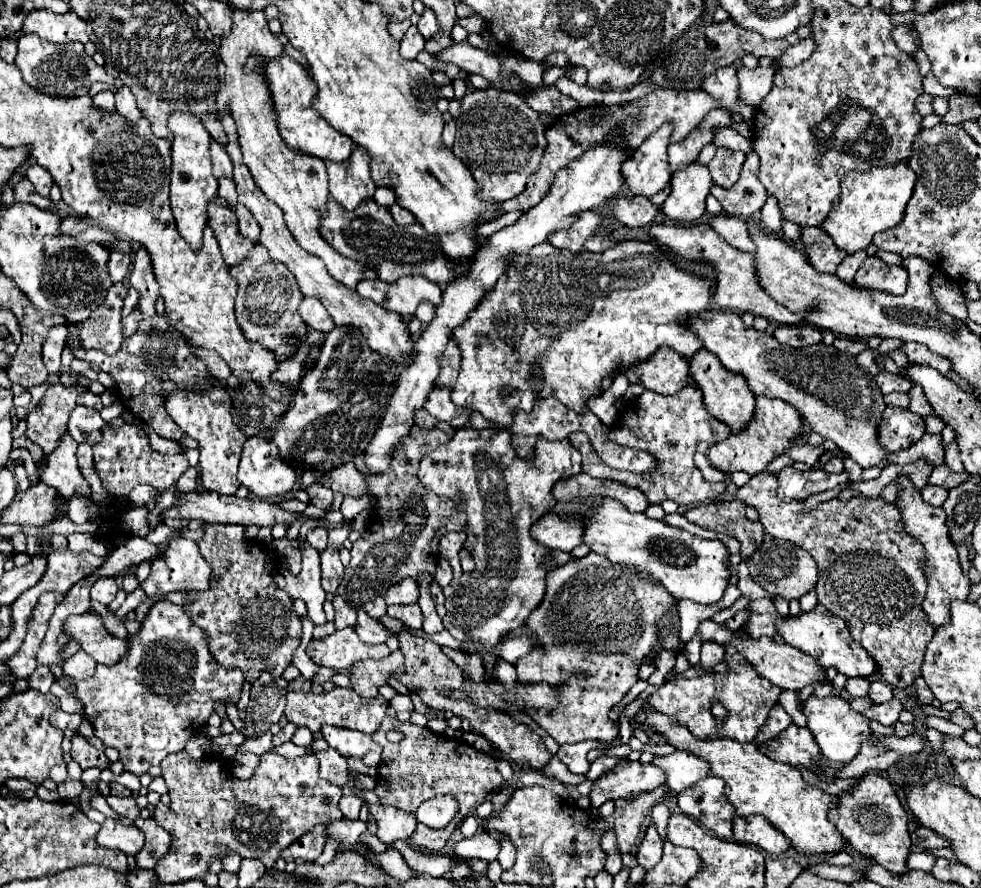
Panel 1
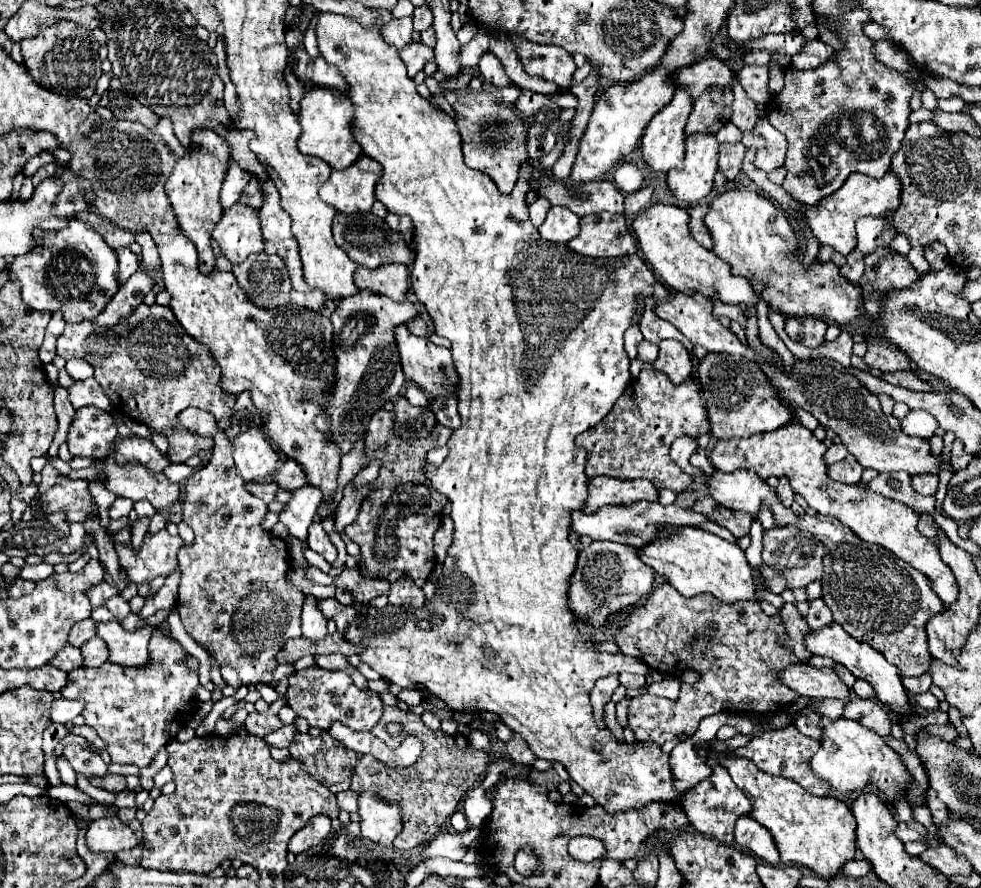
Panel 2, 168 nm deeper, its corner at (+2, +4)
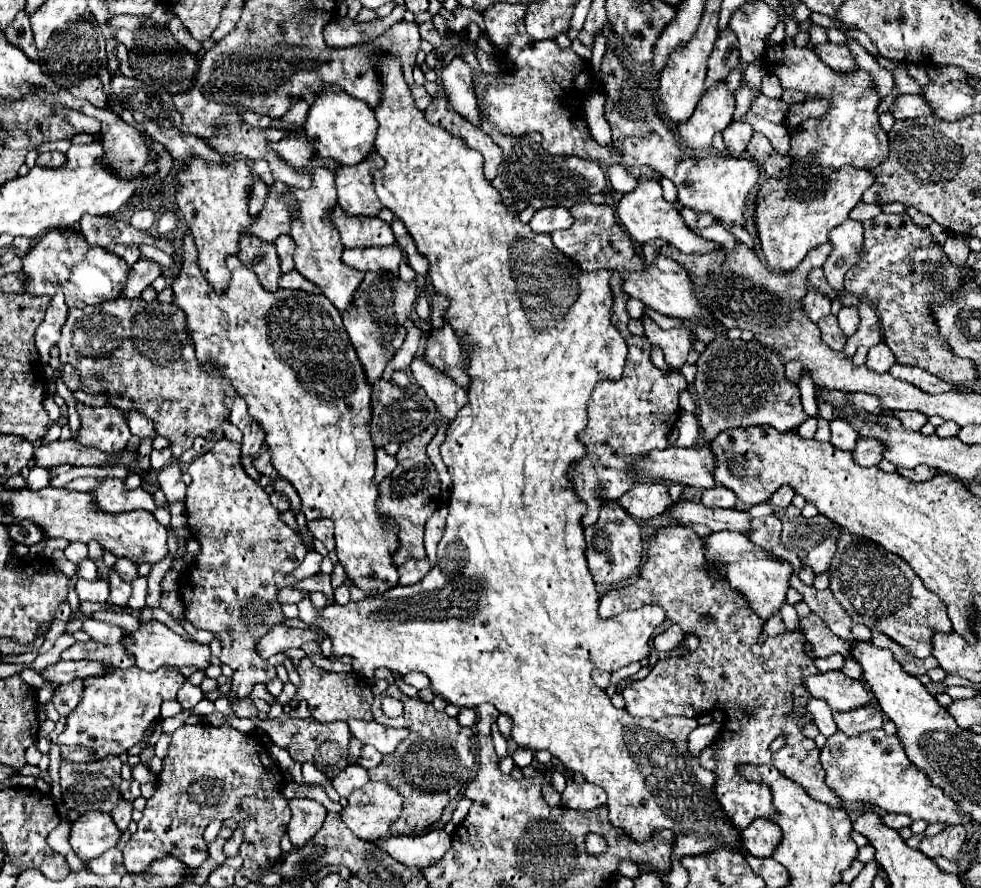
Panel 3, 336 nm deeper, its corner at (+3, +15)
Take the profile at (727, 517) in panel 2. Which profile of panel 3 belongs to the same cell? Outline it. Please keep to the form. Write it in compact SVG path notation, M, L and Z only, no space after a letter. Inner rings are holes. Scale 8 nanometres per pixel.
M713 486L709 490L703 492L701 502L707 508L737 508L737 496L733 496L733 492L729 492L725 486Z

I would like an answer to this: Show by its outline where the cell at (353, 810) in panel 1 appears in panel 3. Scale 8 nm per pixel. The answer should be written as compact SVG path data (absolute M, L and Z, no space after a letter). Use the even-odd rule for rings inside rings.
M357 764L343 768L343 770L331 780L331 784L333 784L333 788L337 790L339 796L349 796L353 790L361 788L361 786L367 784L367 782L369 782L367 770L361 768L361 766L357 766Z

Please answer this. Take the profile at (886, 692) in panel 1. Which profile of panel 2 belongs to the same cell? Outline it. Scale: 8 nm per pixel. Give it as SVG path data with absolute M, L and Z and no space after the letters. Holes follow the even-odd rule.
M856 679L856 685L852 689L860 699L874 699L874 689L868 681L862 681L862 679Z

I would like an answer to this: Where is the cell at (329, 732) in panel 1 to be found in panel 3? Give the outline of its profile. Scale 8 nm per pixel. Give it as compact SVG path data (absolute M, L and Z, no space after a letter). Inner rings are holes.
M347 720L347 724L349 724L351 734L357 736L357 740L377 748L381 754L395 752L397 744L405 736L409 736L407 728L387 728L387 726L381 726L375 720L371 720L371 722L365 722L365 720Z

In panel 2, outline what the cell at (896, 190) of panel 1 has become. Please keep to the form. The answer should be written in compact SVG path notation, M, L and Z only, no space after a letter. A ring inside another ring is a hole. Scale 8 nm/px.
M888 171L880 179L854 173L834 195L830 195L830 199L822 199L818 207L804 207L804 213L808 217L808 227L818 239L818 243L830 245L834 251L846 257L856 247L856 229L854 229L856 221L860 217L888 219L898 209L900 195L902 195L902 183L892 171Z

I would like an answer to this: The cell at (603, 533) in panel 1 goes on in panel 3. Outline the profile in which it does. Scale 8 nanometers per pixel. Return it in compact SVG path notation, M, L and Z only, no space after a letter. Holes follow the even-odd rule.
M717 532L713 536L707 536L705 558L711 570L715 570L717 564L723 564L723 574L727 576L729 584L747 598L757 616L761 616L763 620L769 620L771 616L781 616L781 606L785 604L789 578L793 574L789 562L771 556L769 552L753 544L747 536L741 536L741 532Z

